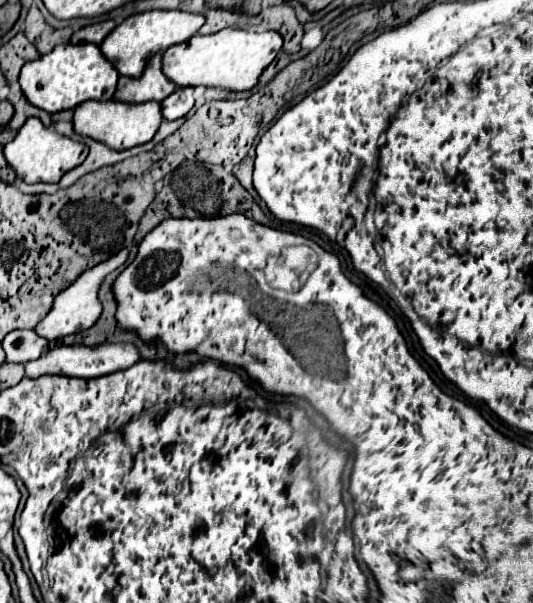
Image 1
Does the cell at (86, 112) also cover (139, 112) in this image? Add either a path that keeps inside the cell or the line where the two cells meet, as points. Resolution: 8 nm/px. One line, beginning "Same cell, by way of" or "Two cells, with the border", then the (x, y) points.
Same cell, by way of (112, 117)

